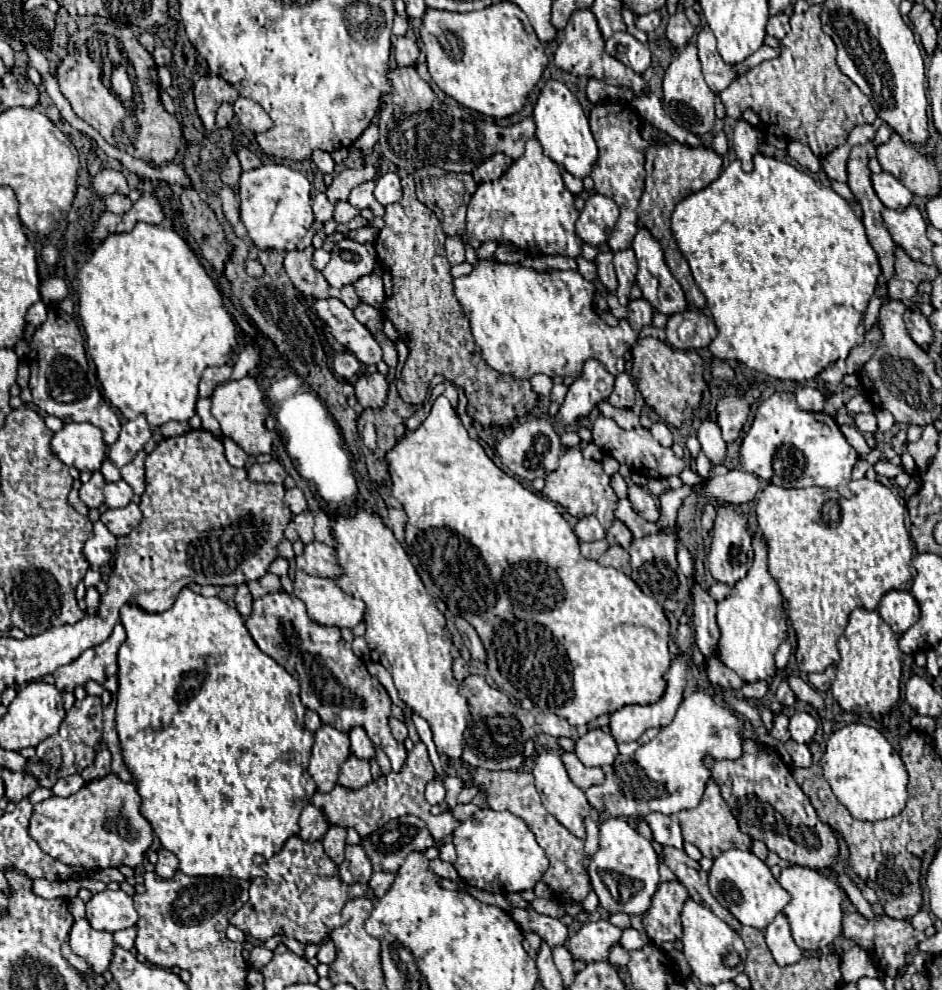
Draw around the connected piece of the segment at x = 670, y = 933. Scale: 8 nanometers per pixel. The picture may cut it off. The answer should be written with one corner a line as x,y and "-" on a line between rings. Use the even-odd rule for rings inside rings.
679,880
659,884
659,890
653,896
651,908
643,918
645,932
651,940
677,942
683,938
681,910
687,898
689,898
687,888

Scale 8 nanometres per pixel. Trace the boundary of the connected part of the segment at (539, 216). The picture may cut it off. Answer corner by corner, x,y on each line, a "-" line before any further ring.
529,138
525,152
491,186
479,186
467,206
467,236
473,248
489,240
511,242
527,254
559,254
577,258
583,240
575,232
575,196
565,188
559,166
547,158
537,138

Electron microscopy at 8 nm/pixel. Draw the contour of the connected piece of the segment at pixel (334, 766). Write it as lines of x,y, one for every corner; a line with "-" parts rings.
323,724
313,738
315,742
309,760
309,774
313,776
319,792
331,792
331,788
337,784
341,762
351,754
349,736
329,724

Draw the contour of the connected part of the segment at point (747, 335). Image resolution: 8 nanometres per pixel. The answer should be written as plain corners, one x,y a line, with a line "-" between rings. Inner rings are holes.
757,154
753,162
755,162
755,168
751,174
741,170
739,160
731,162
715,182
711,182
707,188
703,188
699,192
687,196
685,200
681,200
673,212
671,230
673,230
673,236
675,236
683,256
687,258
687,262
691,266
691,274
695,278
697,286
705,294
707,306
709,306
713,320
715,320
715,326
717,326
717,336
707,346
711,350
711,354
715,358
721,358
721,360
725,360
725,358
741,360
747,368
751,368
755,372
763,372
763,374
773,376
773,378
803,382
803,380
815,378
821,370
825,370
829,364
837,362
839,358
845,358
851,348
855,348
857,344
863,342
863,336
865,336
863,316
865,316
867,304
875,292
877,276
881,274
881,270
879,270
877,254
865,236
865,226
855,216
855,212
851,210
851,206
845,198
835,194
821,180
815,180
807,172
797,170
795,166
791,166
783,160
775,160
771,156

